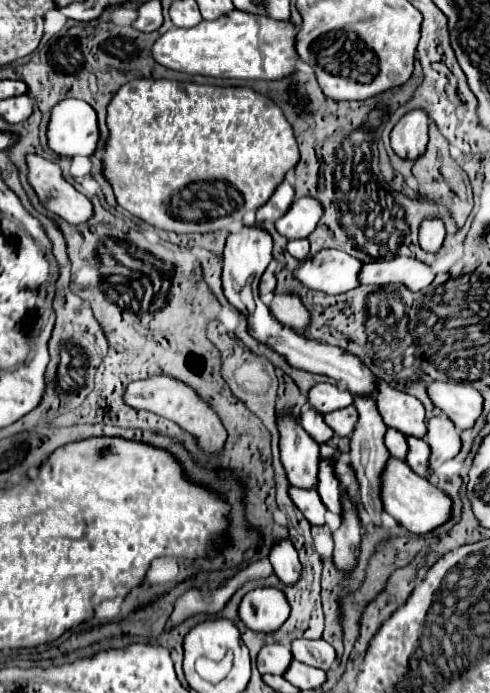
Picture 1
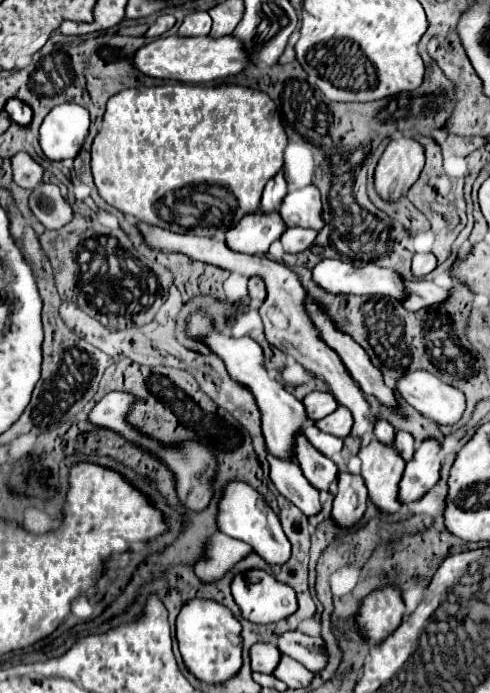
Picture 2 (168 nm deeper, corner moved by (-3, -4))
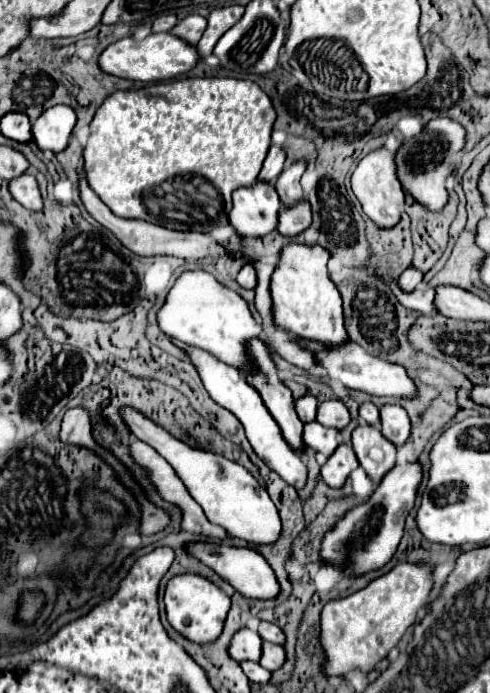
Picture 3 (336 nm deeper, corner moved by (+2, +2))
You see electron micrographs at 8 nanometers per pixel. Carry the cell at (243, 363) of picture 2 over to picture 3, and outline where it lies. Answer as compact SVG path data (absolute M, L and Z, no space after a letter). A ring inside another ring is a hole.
M203 269L183 271L175 285L169 289L163 307L157 311L159 329L183 343L191 343L195 347L203 347L211 351L223 363L237 367L243 363L243 343L251 339L251 335L261 335L261 325L253 319L247 301L219 283L211 273Z

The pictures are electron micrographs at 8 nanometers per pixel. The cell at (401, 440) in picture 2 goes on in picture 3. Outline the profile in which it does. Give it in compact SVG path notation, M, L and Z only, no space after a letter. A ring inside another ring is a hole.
M401 405L381 407L381 433L395 445L403 445L411 433L411 419Z

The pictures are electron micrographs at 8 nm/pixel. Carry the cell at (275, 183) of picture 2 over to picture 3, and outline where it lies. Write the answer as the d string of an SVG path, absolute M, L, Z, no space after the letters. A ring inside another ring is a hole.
M271 145L263 169L259 173L259 181L267 181L267 183L275 183L275 179L279 177L279 173L285 167L285 151L279 145Z

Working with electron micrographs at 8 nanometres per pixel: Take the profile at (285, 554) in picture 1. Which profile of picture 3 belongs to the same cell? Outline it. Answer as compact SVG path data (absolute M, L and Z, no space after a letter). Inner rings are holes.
M119 407L123 423L129 431L141 439L143 443L151 445L165 461L175 469L179 479L185 483L191 497L201 505L207 519L211 523L221 525L229 535L239 537L247 543L275 543L281 533L281 521L277 515L277 507L273 505L265 487L239 463L225 459L223 455L215 455L209 451L199 451L189 447L187 443L175 439L167 429L145 417L143 413L135 411L133 407Z

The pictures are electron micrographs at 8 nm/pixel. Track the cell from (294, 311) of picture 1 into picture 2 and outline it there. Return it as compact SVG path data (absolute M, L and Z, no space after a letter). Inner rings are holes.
M138 223L138 229L144 233L146 241L150 247L156 247L160 251L180 251L188 257L194 257L202 263L212 263L216 267L240 273L240 275L260 275L266 283L268 289L268 297L264 301L264 305L260 307L260 317L264 321L264 329L266 329L266 339L282 349L286 355L294 357L296 363L300 363L304 369L312 371L314 375L322 377L328 385L332 395L336 397L336 401L344 407L348 407L352 411L354 417L354 427L352 427L352 437L358 437L364 443L368 443L370 439L374 439L374 425L380 419L380 415L372 413L372 407L366 399L366 395L360 391L360 385L350 377L350 373L346 371L344 363L340 361L338 353L334 353L322 339L320 331L316 329L316 325L310 319L310 313L306 309L306 289L302 287L302 283L298 281L298 277L284 265L284 263L276 263L264 255L242 255L242 253L234 253L226 247L226 243L208 239L208 237L196 237L196 235L180 235L180 233L172 233L172 231L164 231L160 227L152 227L148 229L146 223Z

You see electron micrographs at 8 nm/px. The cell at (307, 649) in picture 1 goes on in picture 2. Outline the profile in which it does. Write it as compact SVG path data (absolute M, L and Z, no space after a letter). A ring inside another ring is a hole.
M288 631L278 639L280 653L300 661L314 673L320 673L328 663L328 651L322 637L310 637L302 631Z

